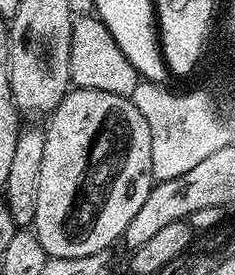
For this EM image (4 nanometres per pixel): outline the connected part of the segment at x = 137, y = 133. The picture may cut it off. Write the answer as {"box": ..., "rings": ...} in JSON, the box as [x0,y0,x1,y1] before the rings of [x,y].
{"box":[33,87,152,259],"rings":[[[75,87],[68,90],[66,97],[55,107],[45,123],[45,153],[41,153],[41,174],[37,177],[37,213],[33,224],[37,241],[41,241],[41,249],[45,249],[47,256],[52,259],[104,254],[108,250],[106,247],[113,246],[118,239],[120,242],[126,236],[129,221],[133,221],[133,217],[137,217],[137,209],[141,209],[141,205],[145,205],[145,197],[149,197],[152,186],[149,125],[137,111],[133,99],[117,93],[101,93],[99,89]]]}

